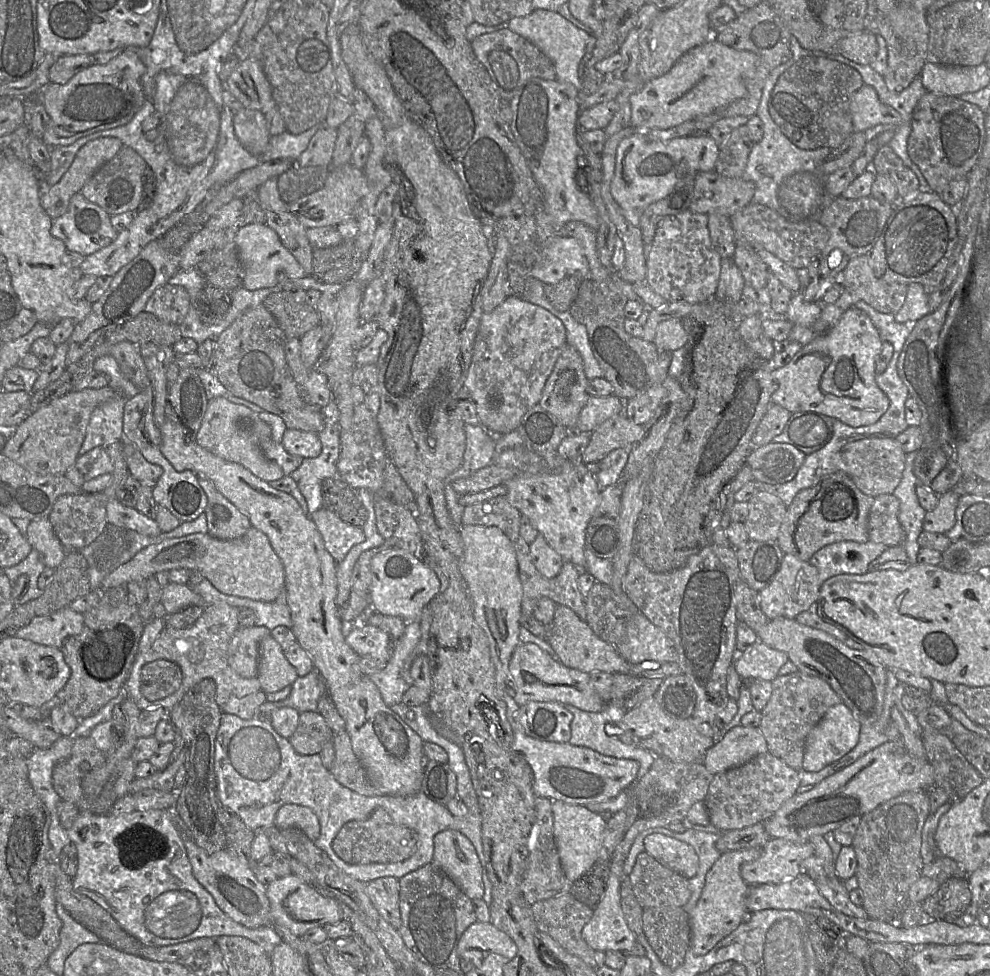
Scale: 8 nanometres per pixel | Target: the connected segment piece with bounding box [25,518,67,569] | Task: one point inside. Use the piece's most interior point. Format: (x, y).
(40, 534)

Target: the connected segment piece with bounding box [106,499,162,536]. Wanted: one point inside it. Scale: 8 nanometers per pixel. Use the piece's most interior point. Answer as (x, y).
(130, 518)

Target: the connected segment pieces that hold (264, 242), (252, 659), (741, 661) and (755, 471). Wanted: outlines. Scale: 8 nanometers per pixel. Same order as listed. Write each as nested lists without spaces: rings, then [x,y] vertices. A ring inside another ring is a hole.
[[[248,224],[240,228],[235,236],[239,258],[243,269],[243,288],[253,291],[271,288],[278,284],[277,274],[284,273],[287,279],[304,278],[306,273],[298,261],[282,245],[277,233],[265,224]]]
[[[264,626],[239,627],[228,647],[228,663],[243,678],[254,678],[258,674],[259,643],[270,635]]]
[[[757,640],[745,651],[737,654],[732,666],[742,679],[772,682],[788,660],[786,653]]]
[[[770,442],[753,448],[746,459],[752,481],[778,485],[791,481],[806,454],[787,443]]]

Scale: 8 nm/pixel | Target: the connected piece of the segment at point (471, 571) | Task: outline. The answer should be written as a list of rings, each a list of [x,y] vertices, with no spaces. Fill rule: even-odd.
[[[460,526],[464,553],[460,572],[473,602],[473,614],[489,641],[490,659],[494,667],[495,690],[512,694],[509,662],[520,643],[519,629],[522,586],[518,573],[516,552],[508,537],[496,526]]]

